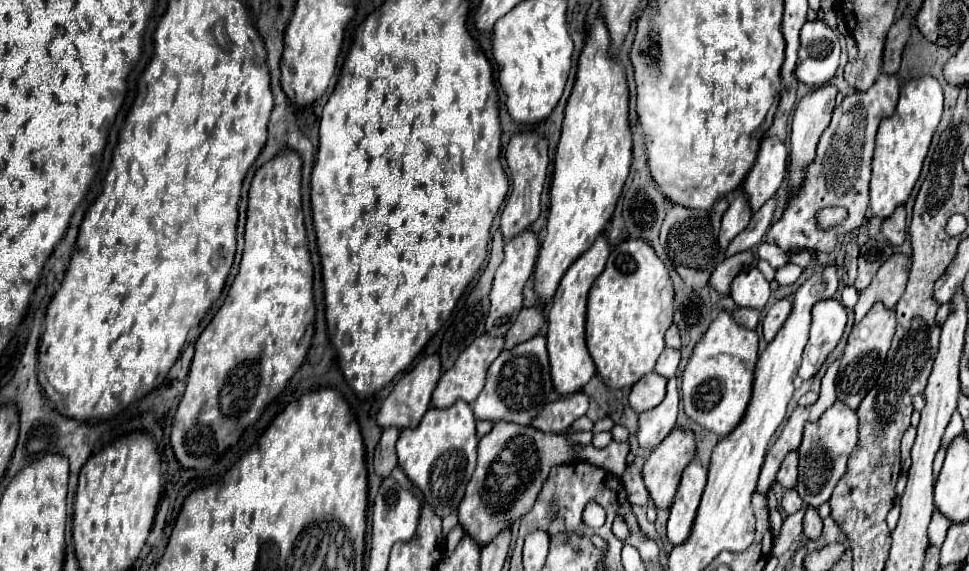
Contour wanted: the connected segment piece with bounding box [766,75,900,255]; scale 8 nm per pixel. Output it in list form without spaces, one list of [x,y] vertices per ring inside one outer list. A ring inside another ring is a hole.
[[[880,75],[868,91],[844,97],[844,101],[834,109],[832,121],[820,137],[816,157],[806,167],[806,177],[800,189],[792,191],[780,221],[776,221],[768,229],[766,243],[778,245],[788,255],[794,255],[804,249],[814,253],[832,253],[838,243],[838,237],[852,233],[864,223],[864,215],[868,209],[870,161],[874,153],[876,129],[884,117],[894,113],[898,91],[900,91],[900,83],[896,77]],[[824,207],[844,207],[848,211],[846,221],[828,233],[818,231],[814,221],[814,213]]]

